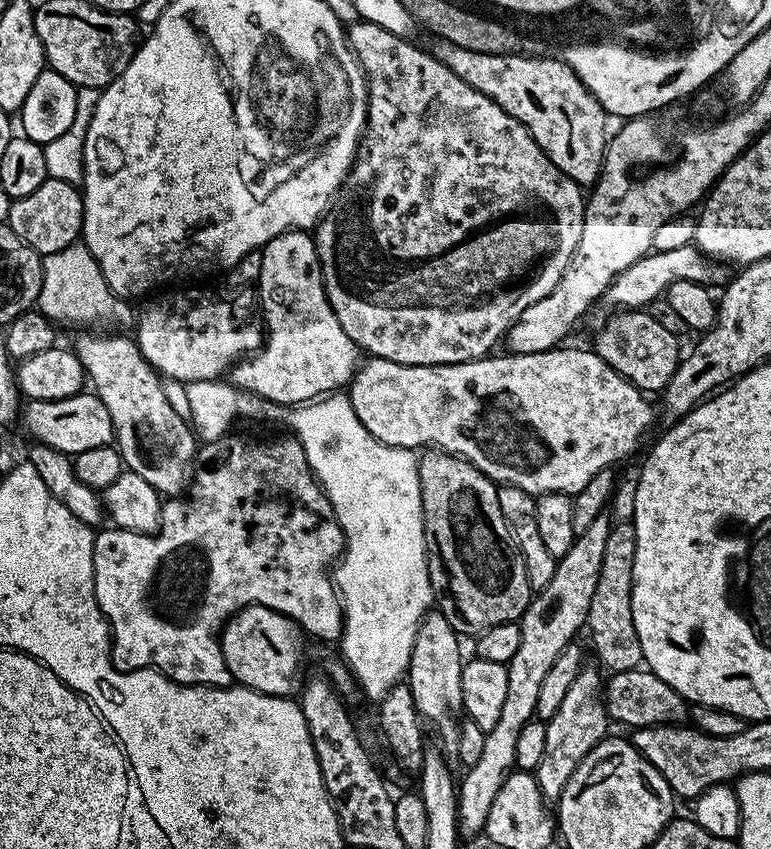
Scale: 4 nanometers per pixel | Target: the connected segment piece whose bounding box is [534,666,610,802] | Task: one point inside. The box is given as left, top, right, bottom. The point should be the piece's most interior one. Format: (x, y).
(581, 722)

